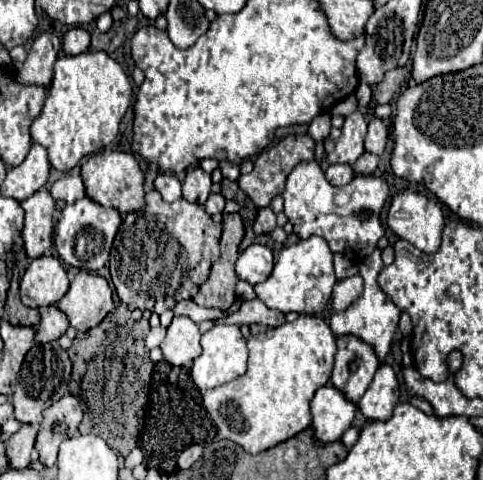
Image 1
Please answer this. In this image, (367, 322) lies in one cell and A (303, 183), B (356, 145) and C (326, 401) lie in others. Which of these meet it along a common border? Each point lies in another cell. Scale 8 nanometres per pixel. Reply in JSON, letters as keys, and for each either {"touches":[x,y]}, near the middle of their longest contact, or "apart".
{"A":{"touches":[367,256]},"B":"apart","C":"apart"}

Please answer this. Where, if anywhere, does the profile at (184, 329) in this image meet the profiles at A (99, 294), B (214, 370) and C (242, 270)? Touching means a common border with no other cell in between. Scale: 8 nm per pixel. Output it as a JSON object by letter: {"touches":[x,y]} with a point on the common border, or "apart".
{"A":"apart","B":{"touches":[201,350]},"C":"apart"}

